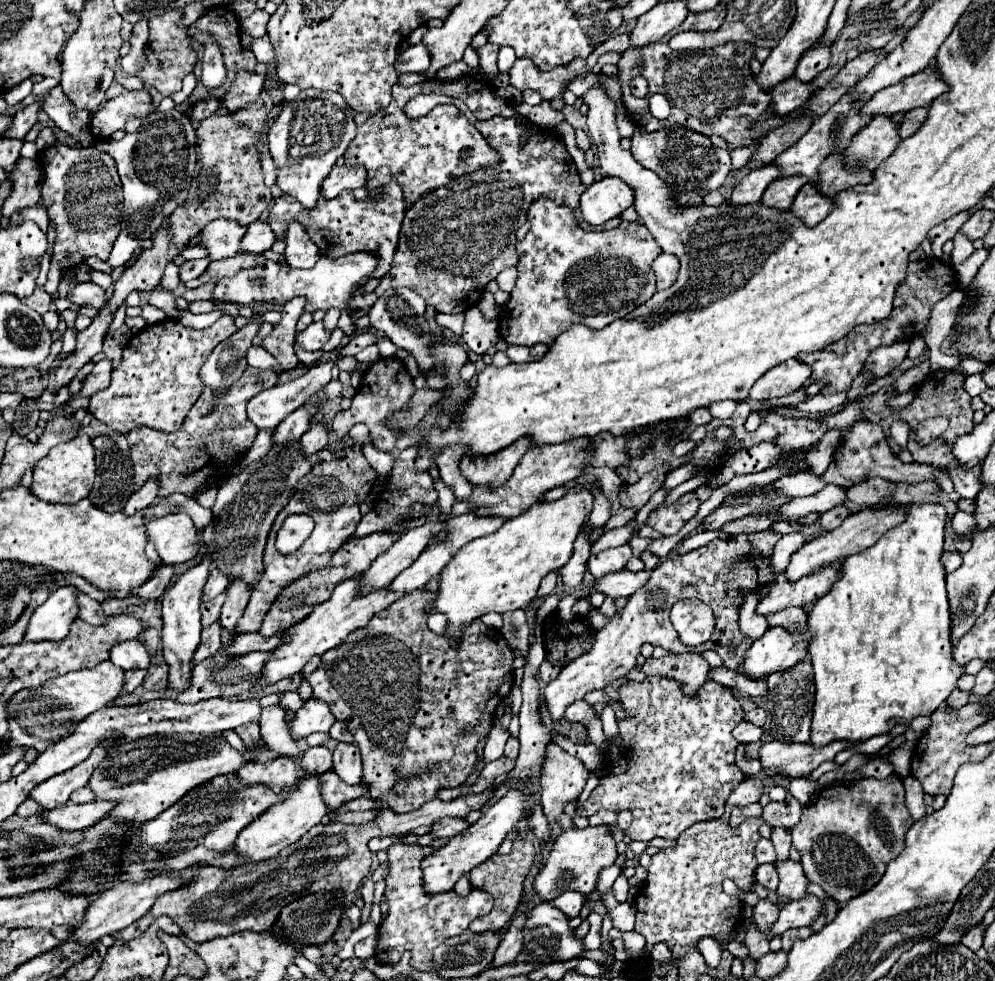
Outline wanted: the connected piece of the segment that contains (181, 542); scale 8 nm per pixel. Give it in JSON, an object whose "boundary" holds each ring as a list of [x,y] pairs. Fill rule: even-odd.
{"boundary":[[[170,514],[154,518],[146,524],[148,540],[154,542],[160,560],[166,566],[176,566],[192,560],[200,552],[198,528],[188,514]]]}

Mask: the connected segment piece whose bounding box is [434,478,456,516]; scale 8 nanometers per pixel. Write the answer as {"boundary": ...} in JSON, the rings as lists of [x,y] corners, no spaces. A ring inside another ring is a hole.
{"boundary":[[[440,478],[434,480],[434,486],[436,486],[436,492],[438,492],[438,508],[440,508],[440,512],[444,516],[448,516],[456,498],[454,498],[454,494],[448,490],[448,486]]]}

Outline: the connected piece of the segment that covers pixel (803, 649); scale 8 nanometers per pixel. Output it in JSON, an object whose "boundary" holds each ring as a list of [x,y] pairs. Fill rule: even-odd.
{"boundary":[[[780,626],[768,628],[764,636],[754,640],[752,648],[746,652],[744,674],[750,678],[766,678],[772,672],[788,670],[808,656],[810,642],[810,630],[790,634]]]}

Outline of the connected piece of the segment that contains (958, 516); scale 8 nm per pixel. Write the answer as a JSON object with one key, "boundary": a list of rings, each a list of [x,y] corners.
{"boundary":[[[958,510],[958,512],[954,514],[954,518],[952,518],[952,528],[954,528],[956,532],[962,532],[964,536],[966,536],[966,532],[968,532],[974,524],[976,524],[974,516],[968,514],[968,512],[962,512],[962,510]]]}

